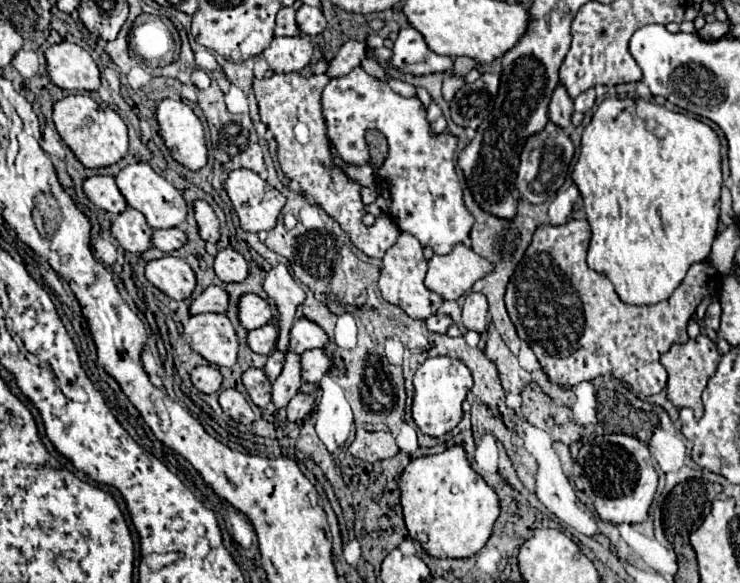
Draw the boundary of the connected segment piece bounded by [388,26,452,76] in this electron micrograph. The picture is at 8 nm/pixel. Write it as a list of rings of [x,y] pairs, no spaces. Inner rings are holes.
[[[412,26],[400,28],[398,38],[392,46],[392,58],[388,60],[388,64],[398,68],[400,72],[414,74],[414,76],[452,70],[452,58],[434,54],[426,46],[424,36]]]

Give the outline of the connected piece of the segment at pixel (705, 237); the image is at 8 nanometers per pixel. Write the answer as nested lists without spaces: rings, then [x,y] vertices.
[[[608,98],[598,106],[598,110],[592,116],[592,122],[584,128],[582,150],[580,150],[580,158],[578,158],[576,166],[574,166],[572,178],[574,178],[574,184],[578,186],[578,190],[582,194],[586,216],[588,216],[588,222],[592,226],[592,240],[590,240],[590,250],[588,250],[588,266],[592,270],[596,270],[598,274],[604,274],[614,284],[616,294],[620,296],[622,302],[642,306],[642,304],[656,304],[656,302],[666,300],[678,288],[678,284],[684,280],[688,268],[692,264],[702,262],[702,260],[706,260],[710,256],[712,242],[714,242],[714,238],[718,234],[718,216],[720,216],[720,202],[718,202],[720,200],[720,188],[722,188],[720,162],[722,162],[720,138],[702,120],[696,120],[696,118],[686,116],[686,114],[670,112],[664,106],[646,102],[642,98],[636,98],[636,100],[632,100],[632,98],[624,98],[624,100]]]

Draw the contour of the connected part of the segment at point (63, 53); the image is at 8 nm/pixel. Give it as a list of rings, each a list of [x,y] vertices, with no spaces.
[[[60,42],[50,46],[46,52],[46,70],[50,82],[64,90],[98,90],[100,72],[92,56],[70,42]]]

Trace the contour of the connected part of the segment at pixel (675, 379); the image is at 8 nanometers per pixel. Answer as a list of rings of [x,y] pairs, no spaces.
[[[700,334],[694,340],[688,340],[686,344],[676,344],[670,348],[670,352],[666,352],[660,358],[660,364],[666,368],[668,372],[668,386],[666,386],[666,394],[668,400],[676,406],[676,408],[692,408],[696,418],[700,418],[704,414],[704,406],[702,406],[702,390],[706,388],[706,382],[712,378],[712,374],[716,372],[720,362],[720,354],[716,350],[716,344]]]

